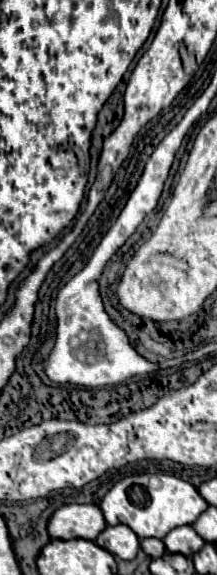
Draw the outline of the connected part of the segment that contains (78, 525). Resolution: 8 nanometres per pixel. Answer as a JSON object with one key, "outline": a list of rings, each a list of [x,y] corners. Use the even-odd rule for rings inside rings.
{"outline":[[[63,505],[49,519],[51,539],[87,539],[95,541],[107,527],[103,513],[97,505]]]}

